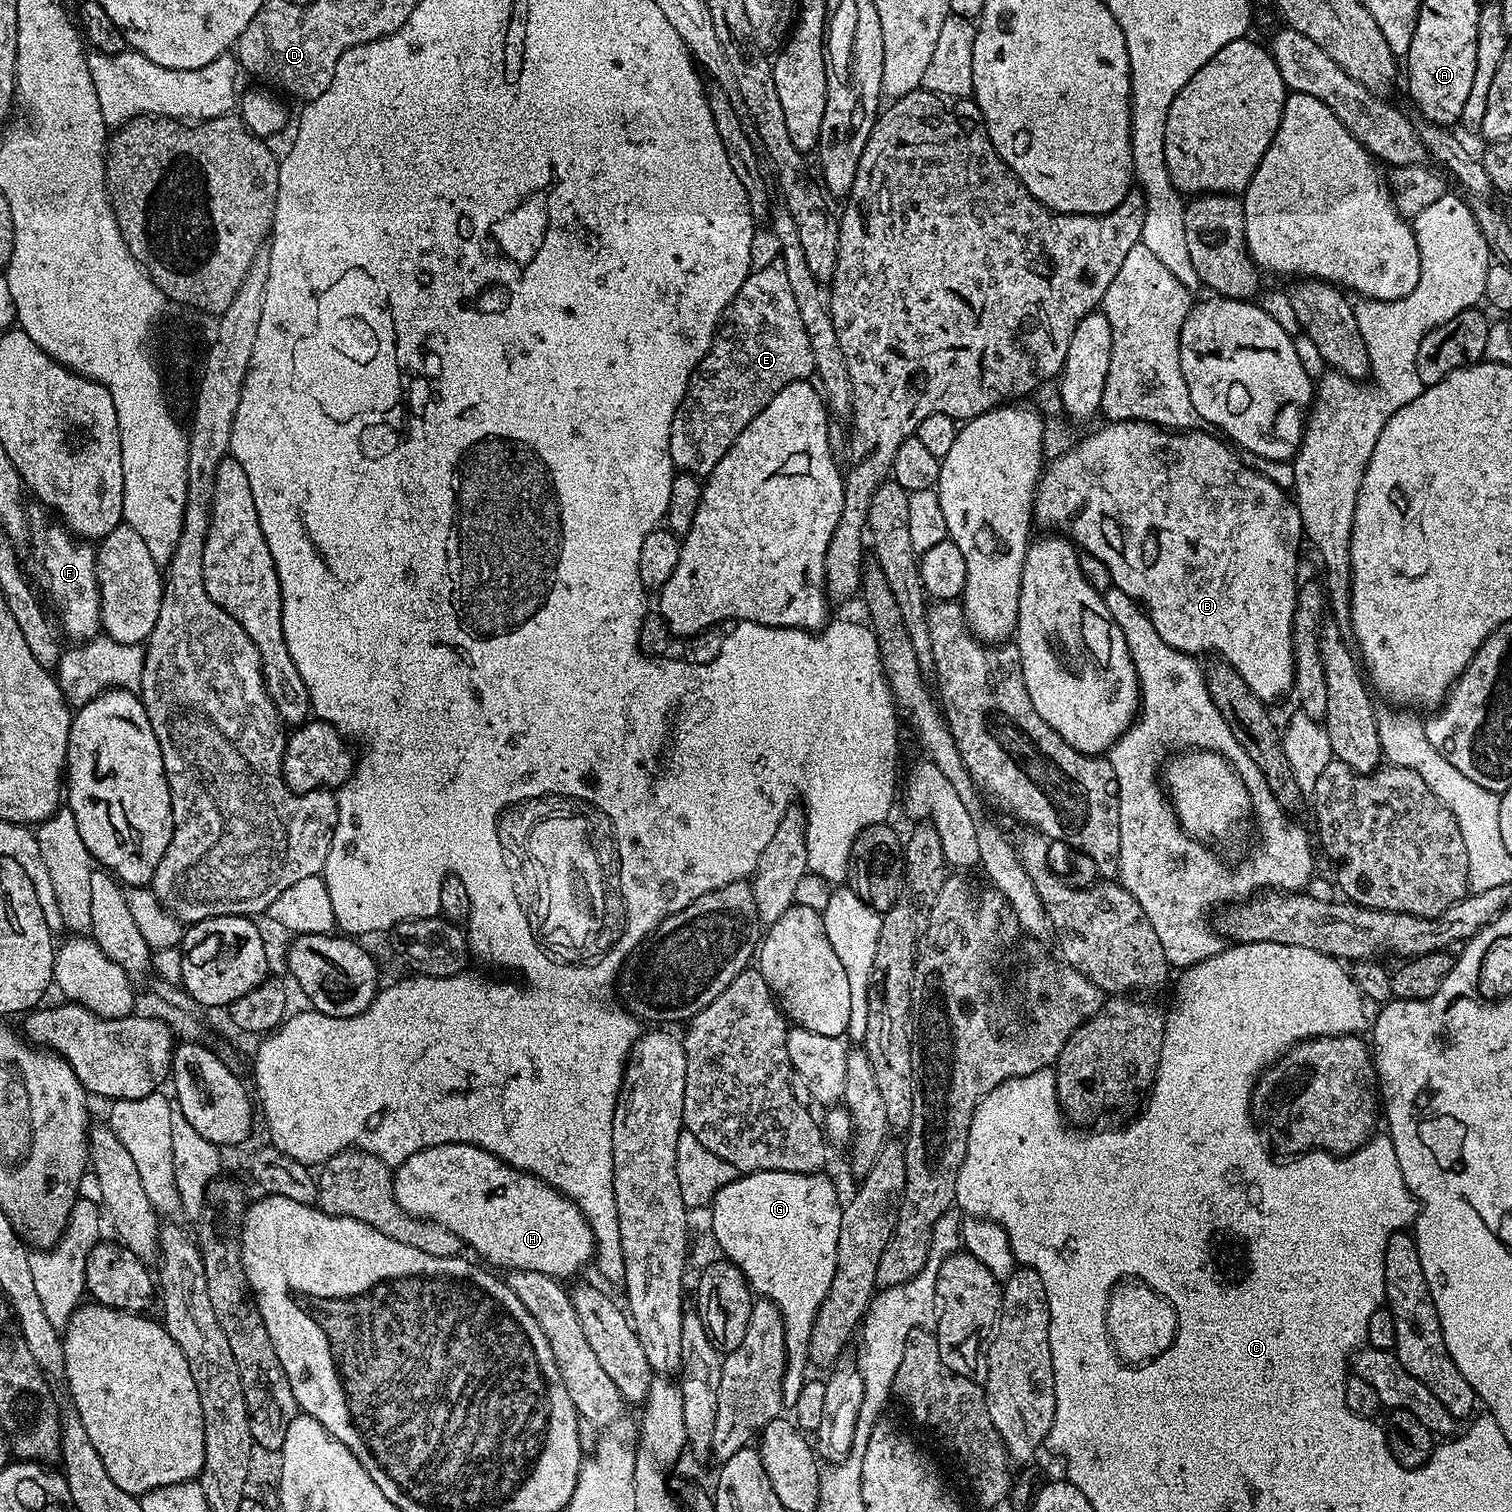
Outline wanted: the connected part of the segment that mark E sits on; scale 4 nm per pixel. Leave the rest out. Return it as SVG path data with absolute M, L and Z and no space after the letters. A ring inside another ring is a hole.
M780 258L774 260L769 268L757 267L749 272L746 282L742 282L742 290L734 294L730 306L724 312L720 327L712 338L710 350L692 371L682 402L674 414L674 422L670 426L670 458L673 469L681 473L697 478L708 477L722 454L734 446L734 438L738 438L738 434L742 434L742 430L746 430L746 426L758 418L758 414L768 405L770 398L782 390L782 386L795 380L808 380L816 371L814 351L802 324L798 303L790 290L784 263Z

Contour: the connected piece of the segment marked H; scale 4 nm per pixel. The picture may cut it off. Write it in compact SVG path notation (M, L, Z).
M443 1144L442 1146L430 1146L426 1150L418 1150L418 1154L410 1154L410 1158L406 1158L406 1162L402 1162L394 1170L392 1193L398 1206L402 1206L402 1210L406 1210L411 1216L420 1217L421 1220L433 1220L435 1224L441 1224L457 1241L459 1241L458 1239L465 1240L478 1255L485 1256L489 1260L489 1262L487 1261L489 1265L505 1264L505 1269L508 1270L521 1268L522 1270L541 1272L547 1276L564 1278L568 1272L568 1260L591 1261L596 1250L596 1240L592 1237L592 1227L588 1225L588 1219L584 1217L582 1210L575 1202L567 1200L557 1188L552 1188L546 1182L538 1179L537 1176L531 1176L528 1172L520 1172L517 1168L511 1168L506 1162L502 1162L494 1154L482 1150L476 1144Z

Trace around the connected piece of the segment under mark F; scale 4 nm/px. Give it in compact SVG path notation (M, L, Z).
M33 511L30 516L32 560L44 579L44 588L48 591L53 606L56 607L56 616L60 619L59 631L64 631L72 642L95 640L102 632L100 584L95 574L97 549L91 543L73 536L59 519L53 518L47 511L39 511Z

